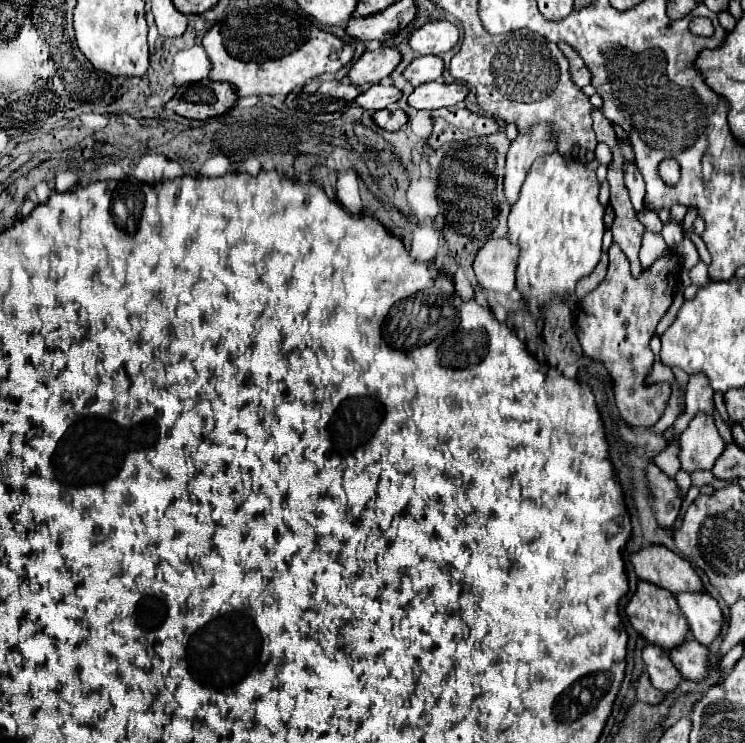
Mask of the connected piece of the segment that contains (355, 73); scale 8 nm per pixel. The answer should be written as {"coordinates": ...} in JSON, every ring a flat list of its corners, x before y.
{"coordinates":[[378,48,374,52,364,52,348,70,346,78,354,86,378,84,382,78,390,76,390,72,400,62,400,54,394,48]]}

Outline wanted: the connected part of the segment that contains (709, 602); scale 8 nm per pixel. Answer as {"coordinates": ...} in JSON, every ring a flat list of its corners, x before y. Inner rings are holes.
{"coordinates":[[704,590,686,594,680,592,676,596,676,602,688,620,694,638,704,646,710,646,710,642,718,636,724,622,718,602]]}

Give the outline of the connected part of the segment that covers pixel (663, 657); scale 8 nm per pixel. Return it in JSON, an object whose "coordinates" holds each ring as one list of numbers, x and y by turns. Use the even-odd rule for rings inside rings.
{"coordinates":[[654,644,644,646,642,660,644,660,646,672,648,672,654,688,658,688,662,692,670,692,680,684,680,680,682,680,680,672,668,658,668,652,662,650,660,646,654,646]]}

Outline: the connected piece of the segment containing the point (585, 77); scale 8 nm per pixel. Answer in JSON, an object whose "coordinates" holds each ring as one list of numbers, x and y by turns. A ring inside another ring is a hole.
{"coordinates":[[558,44,558,46,564,50,564,54,566,54,568,60,570,60,570,76,572,76,572,82,574,82,578,88,584,88,584,86,590,82,590,74,588,74,588,70,586,70,584,62,578,58,578,54,576,54,568,44]]}

